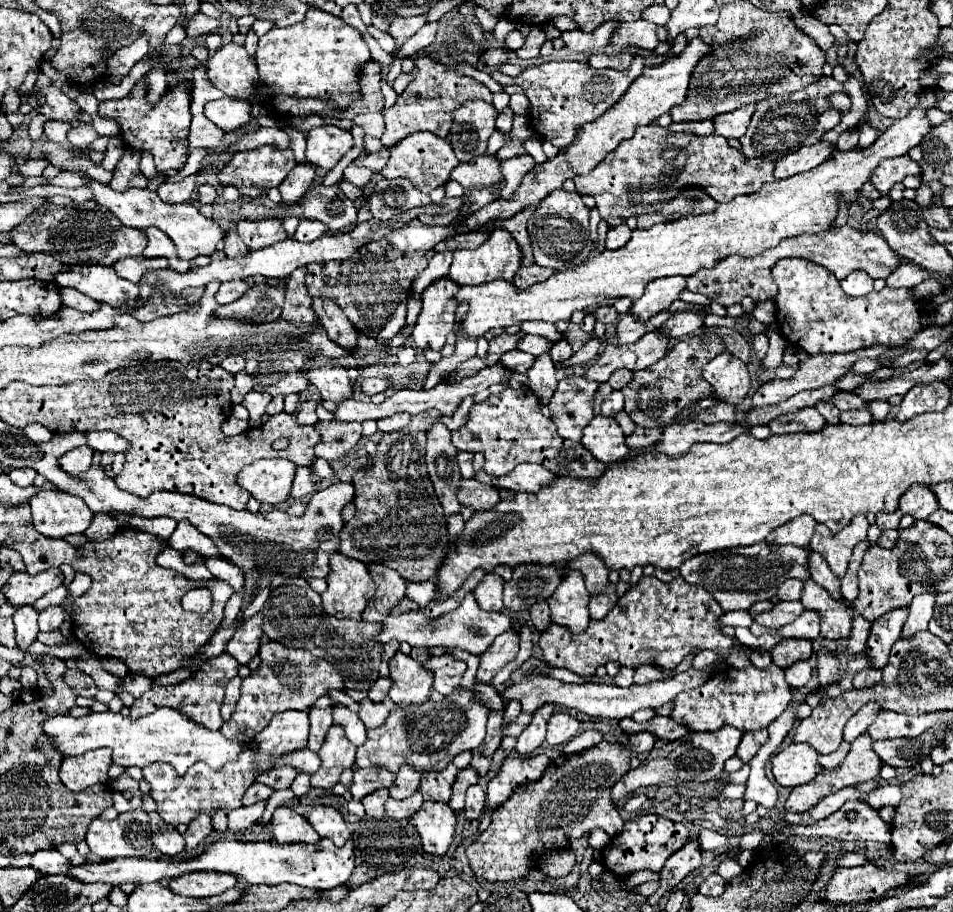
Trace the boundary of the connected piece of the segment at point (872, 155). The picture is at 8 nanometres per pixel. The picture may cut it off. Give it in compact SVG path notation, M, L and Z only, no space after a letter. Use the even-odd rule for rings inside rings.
M924 89L920 95L920 105L914 107L904 119L894 121L878 139L874 145L870 145L868 149L852 149L852 151L838 151L832 159L828 159L826 163L822 163L820 167L816 167L814 171L806 171L802 175L794 175L790 179L780 179L780 181L772 181L766 183L758 193L754 195L742 195L742 197L734 197L728 203L718 203L714 213L708 215L696 215L696 217L684 217L672 223L658 223L646 231L642 229L634 229L630 241L616 251L604 251L600 255L596 255L594 259L588 259L586 263L572 267L568 271L560 271L554 273L552 277L548 277L542 283L536 283L534 287L528 287L526 291L518 291L514 287L514 283L508 281L490 281L490 283L482 283L482 285L470 285L470 287L460 287L456 293L456 303L468 303L468 313L466 317L456 323L460 325L460 333L464 337L482 337L486 331L490 331L492 327L510 327L514 323L522 323L528 319L538 319L538 321L570 321L574 311L582 311L582 309L596 309L600 305L606 305L610 299L614 297L630 297L630 299L638 299L644 293L644 285L650 279L660 279L660 277L670 277L670 275L692 275L698 269L704 267L714 267L716 261L728 257L728 255L744 255L744 257L752 257L758 255L770 247L776 247L782 239L786 237L794 237L800 233L818 233L824 231L826 227L830 227L836 219L838 213L838 195L842 195L844 203L852 203L858 197L858 189L870 179L872 169L878 167L880 161L888 159L888 157L900 157L906 155L912 147L916 147L922 137L926 133L930 133L932 125L926 119L926 109L934 107L934 95L932 89Z

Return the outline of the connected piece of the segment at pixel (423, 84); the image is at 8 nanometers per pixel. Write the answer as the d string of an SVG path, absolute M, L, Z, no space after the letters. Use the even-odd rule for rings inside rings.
M420 57L420 75L406 87L402 95L398 95L396 103L392 107L386 107L382 111L384 115L384 135L382 135L382 145L384 147L394 147L400 143L406 135L416 133L416 131L430 131L438 137L446 137L450 131L450 121L452 121L452 109L468 99L484 99L492 101L492 93L488 87L478 83L472 77L462 77L452 71L448 71L444 65L432 61L430 57Z

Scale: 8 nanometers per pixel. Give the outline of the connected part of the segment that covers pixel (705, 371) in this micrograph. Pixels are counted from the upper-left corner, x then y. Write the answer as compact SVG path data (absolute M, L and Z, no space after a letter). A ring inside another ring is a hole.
M728 351L706 363L706 367L702 367L702 375L714 387L714 393L730 405L742 403L750 389L750 373L746 363L734 359Z

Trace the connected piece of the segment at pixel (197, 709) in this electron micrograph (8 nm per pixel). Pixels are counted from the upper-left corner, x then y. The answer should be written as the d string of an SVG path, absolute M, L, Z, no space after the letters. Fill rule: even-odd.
M222 653L218 659L210 659L210 663L202 663L202 671L194 675L194 679L186 679L186 683L178 683L178 687L152 687L148 693L144 693L140 699L134 701L130 707L130 717L144 717L148 713L154 713L160 707L174 707L182 713L186 713L196 723L216 731L222 727L224 719L220 717L220 707L224 701L224 689L232 677L238 675L238 663L230 659L230 655Z

